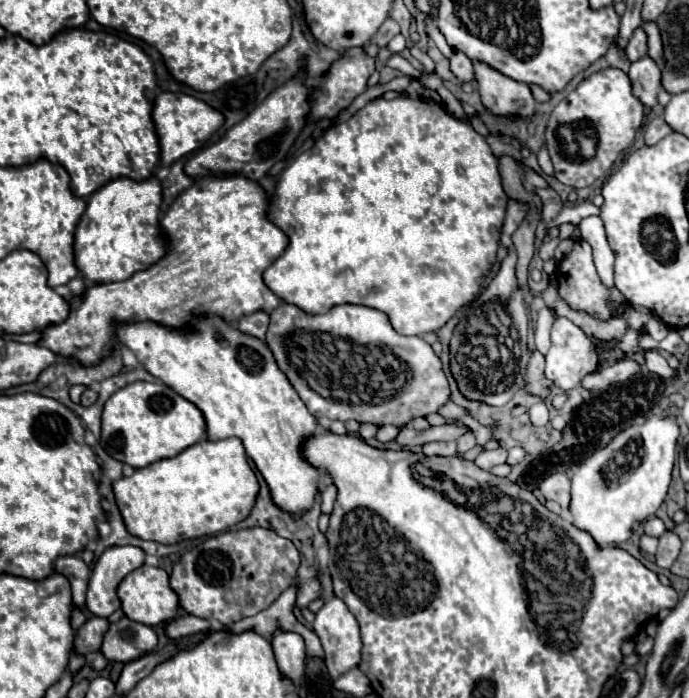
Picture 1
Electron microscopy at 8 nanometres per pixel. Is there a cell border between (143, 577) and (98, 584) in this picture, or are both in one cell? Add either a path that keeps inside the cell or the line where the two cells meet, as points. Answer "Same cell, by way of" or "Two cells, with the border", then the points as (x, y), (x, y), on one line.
Two cells, with the border (121, 608), (121, 600), (117, 593), (121, 581), (129, 573), (132, 573), (135, 569), (142, 567), (148, 562)

